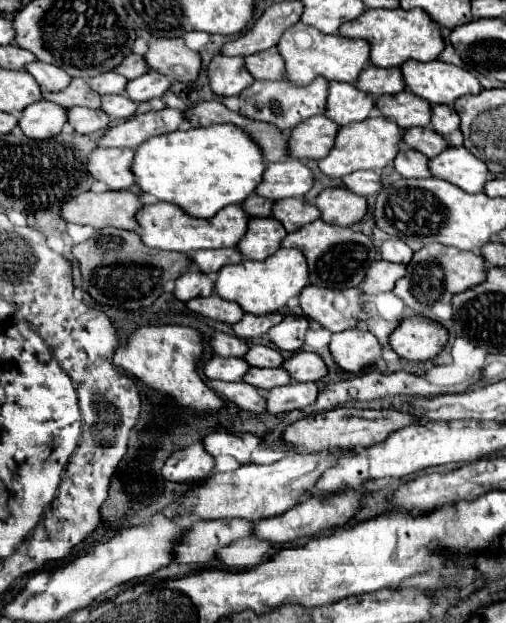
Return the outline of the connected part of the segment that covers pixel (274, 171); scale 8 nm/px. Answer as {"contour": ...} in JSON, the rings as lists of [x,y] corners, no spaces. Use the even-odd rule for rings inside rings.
{"contour":[[[289,157],[279,163],[269,163],[257,195],[279,201],[287,197],[303,197],[313,187],[311,169],[297,157]]]}

